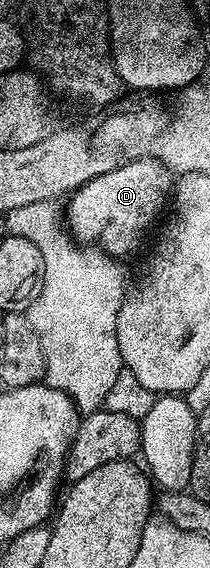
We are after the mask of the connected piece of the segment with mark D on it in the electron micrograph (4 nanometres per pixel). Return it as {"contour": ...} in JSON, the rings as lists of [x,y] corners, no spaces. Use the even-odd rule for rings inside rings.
{"contour":[[[144,158],[122,164],[101,178],[93,178],[71,193],[65,208],[65,223],[83,246],[97,246],[108,256],[131,256],[147,240],[151,227],[160,223],[163,207],[173,196],[173,173],[160,159]]]}

